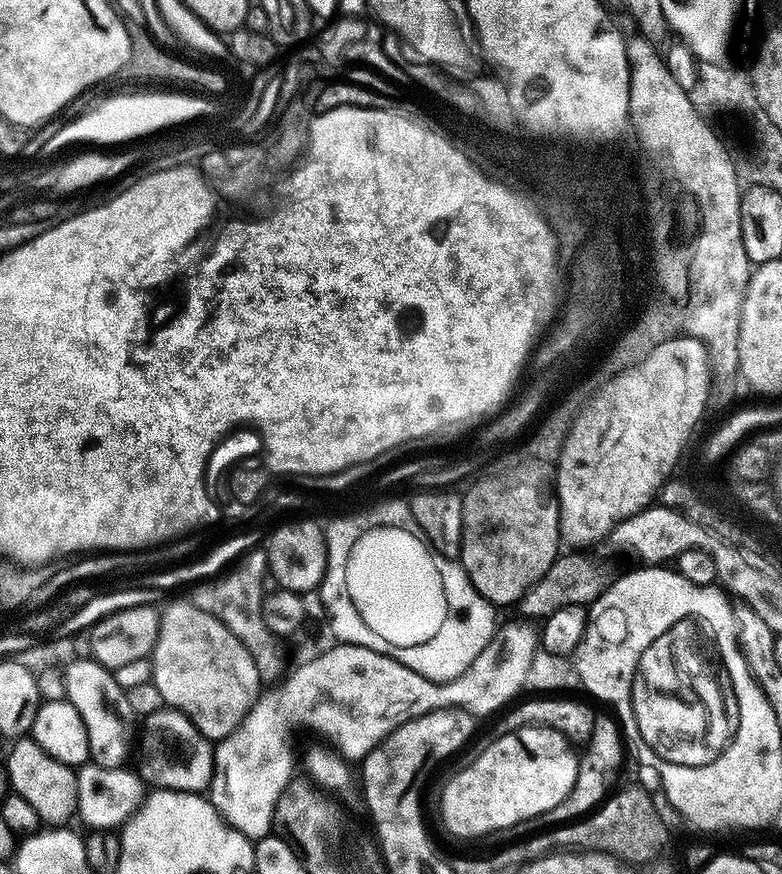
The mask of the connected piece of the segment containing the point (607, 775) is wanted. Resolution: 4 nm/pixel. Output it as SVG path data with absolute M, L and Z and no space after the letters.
M597 715L594 730L583 745L584 752L582 748L578 756L580 765L578 774L574 778L574 786L570 790L570 794L566 798L562 798L562 802L558 802L558 806L554 806L554 810L550 810L543 816L542 820L545 825L567 824L587 816L589 812L599 808L617 787L616 779L619 778L620 767L624 764L626 740L622 735L619 723L611 715L608 716Z

